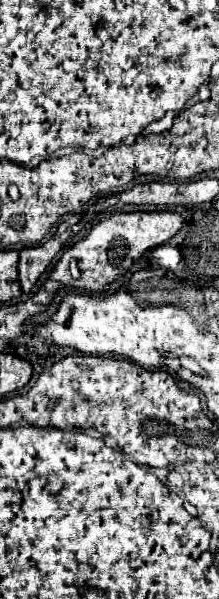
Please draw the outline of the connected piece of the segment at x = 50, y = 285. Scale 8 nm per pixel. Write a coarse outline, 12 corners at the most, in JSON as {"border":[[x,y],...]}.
{"border":[[176,211],[110,213],[40,291],[102,291],[182,227]]}

